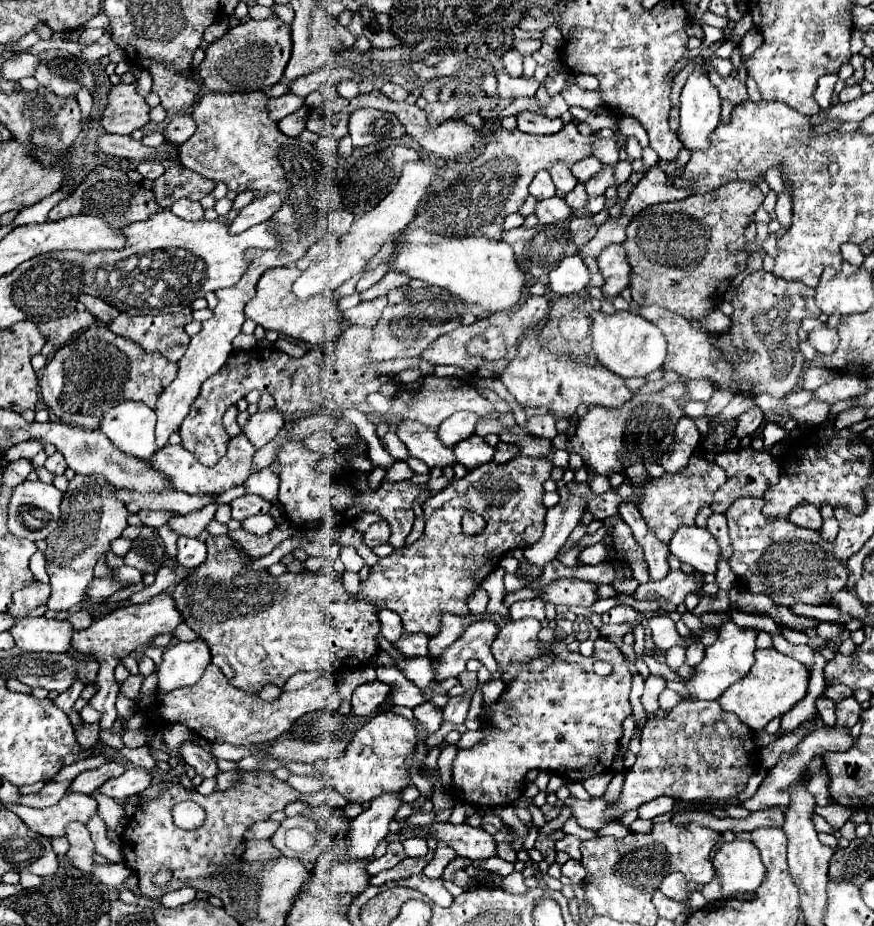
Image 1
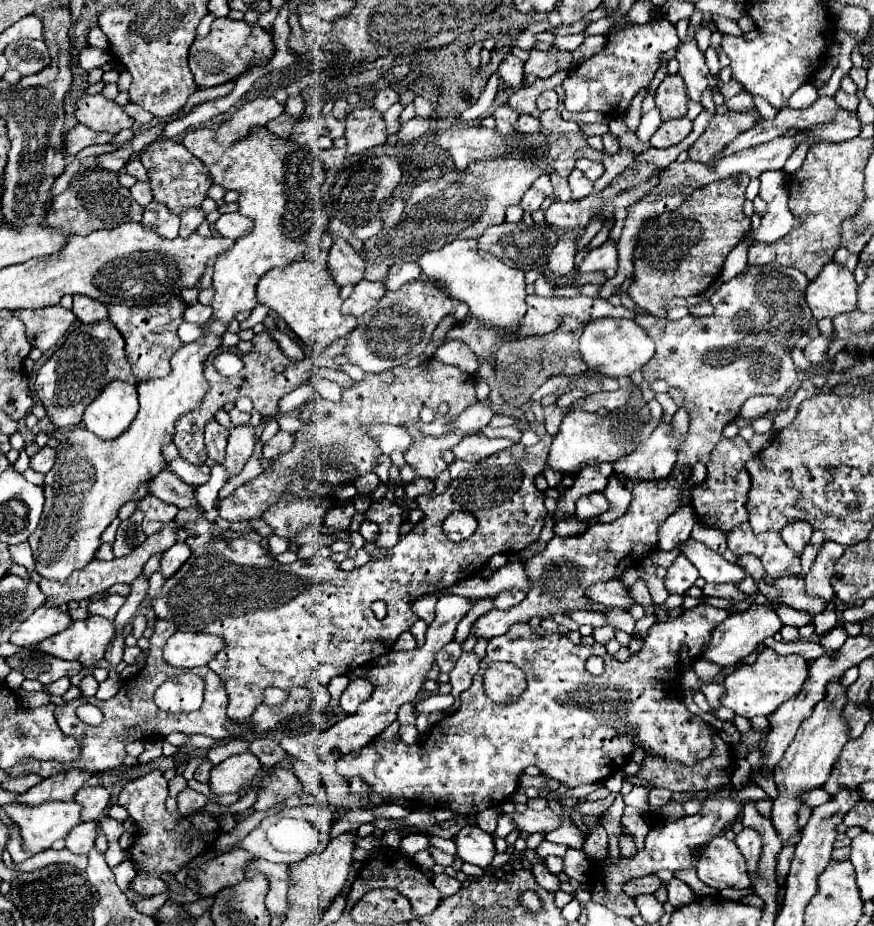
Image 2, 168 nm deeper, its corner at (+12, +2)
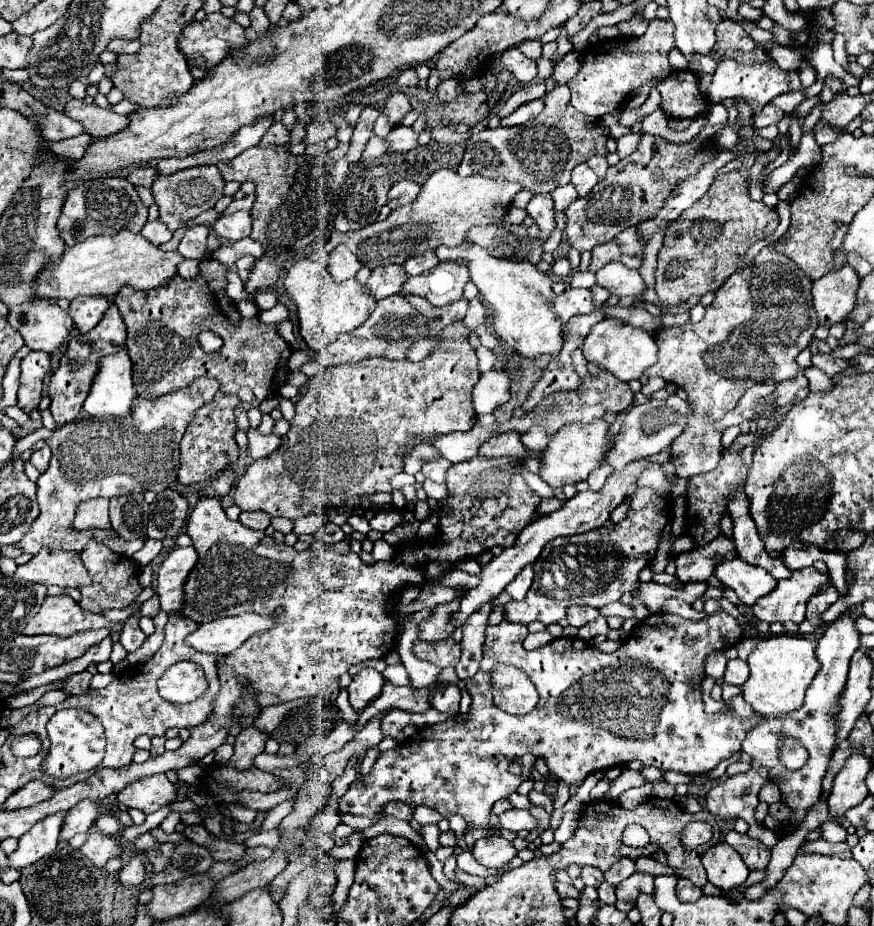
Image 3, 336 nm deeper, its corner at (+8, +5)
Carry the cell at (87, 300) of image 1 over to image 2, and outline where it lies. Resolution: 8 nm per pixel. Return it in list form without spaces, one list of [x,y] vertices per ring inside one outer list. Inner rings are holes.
[[[74,295],[74,307],[72,313],[78,317],[78,321],[82,321],[84,325],[108,319],[108,311],[106,305],[102,305],[100,301],[94,301],[92,297],[86,295]]]

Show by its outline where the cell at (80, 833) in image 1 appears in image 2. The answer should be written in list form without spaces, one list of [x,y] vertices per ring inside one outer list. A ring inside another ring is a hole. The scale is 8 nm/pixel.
[[[88,821],[76,825],[66,837],[66,849],[72,853],[88,853],[96,841],[98,821]]]

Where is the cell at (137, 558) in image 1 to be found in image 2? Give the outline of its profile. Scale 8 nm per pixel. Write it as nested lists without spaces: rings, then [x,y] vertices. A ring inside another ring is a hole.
[[[136,511],[132,517],[120,521],[120,527],[116,531],[116,541],[114,541],[114,555],[116,557],[124,557],[128,555],[132,549],[136,549],[144,539],[144,531],[142,531],[142,511]]]

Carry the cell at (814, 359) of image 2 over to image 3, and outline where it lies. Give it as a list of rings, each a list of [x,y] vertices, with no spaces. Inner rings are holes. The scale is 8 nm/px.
[[[820,352],[812,356],[812,364],[814,364],[816,368],[824,370],[830,378],[836,376],[838,372],[842,372],[842,370],[848,368],[848,362],[846,362],[846,360],[842,360],[842,358],[834,358],[834,356],[830,356],[830,354],[820,354]]]

